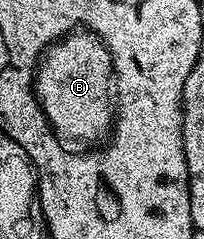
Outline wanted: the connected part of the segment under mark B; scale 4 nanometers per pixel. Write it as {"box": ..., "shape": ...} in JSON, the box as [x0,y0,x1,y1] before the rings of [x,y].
{"box":[35,29,117,145],"shape":[[[83,29],[78,33],[72,33],[69,35],[64,35],[62,39],[51,44],[46,51],[43,52],[43,58],[40,59],[38,67],[35,68],[35,95],[39,98],[39,104],[41,109],[45,113],[45,117],[50,121],[52,129],[55,130],[55,134],[59,136],[60,140],[68,141],[67,139],[72,139],[75,143],[83,143],[79,145],[95,145],[95,143],[100,139],[100,141],[106,140],[108,138],[109,132],[113,127],[113,120],[117,114],[117,103],[113,98],[113,80],[115,78],[115,67],[111,63],[111,50],[103,44],[102,39],[98,35]]]}

